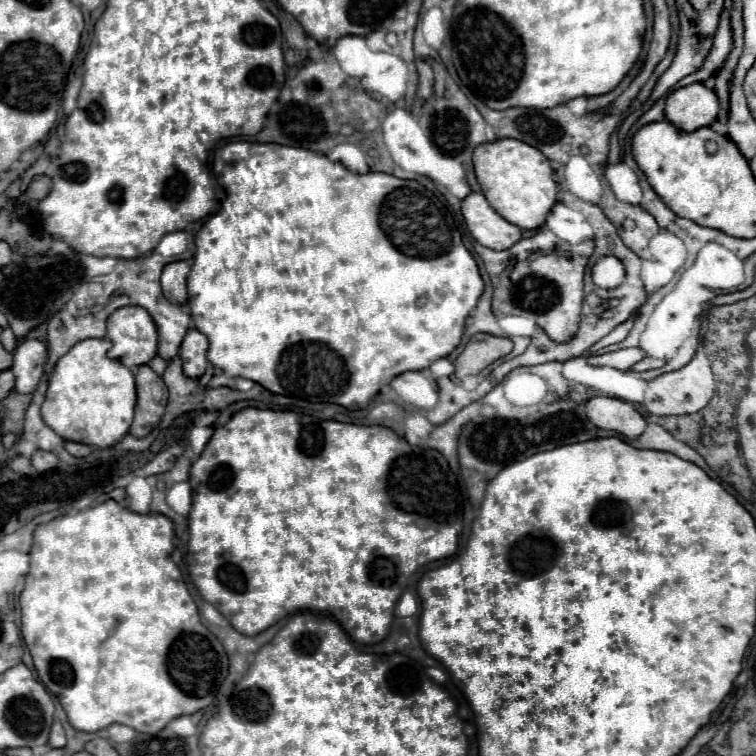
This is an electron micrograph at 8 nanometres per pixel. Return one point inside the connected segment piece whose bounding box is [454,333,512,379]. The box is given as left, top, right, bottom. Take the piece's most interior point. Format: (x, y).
(483, 349)

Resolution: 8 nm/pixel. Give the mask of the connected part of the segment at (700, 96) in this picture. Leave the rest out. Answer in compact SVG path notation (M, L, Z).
M702 83L680 87L666 97L666 119L682 131L712 125L718 115L718 97Z

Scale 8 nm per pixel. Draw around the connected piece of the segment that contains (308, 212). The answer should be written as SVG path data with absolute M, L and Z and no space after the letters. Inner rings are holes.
M226 143L216 151L212 171L218 171L218 181L226 189L226 201L196 233L196 255L188 275L188 303L196 329L210 341L208 361L214 367L230 377L252 379L278 395L294 395L312 403L328 401L348 409L366 409L378 391L396 375L412 369L428 369L436 359L448 357L458 347L466 317L484 291L484 281L456 225L450 223L452 219L432 191L418 181L398 179L388 173L352 173L340 163L330 161L324 153L276 143Z

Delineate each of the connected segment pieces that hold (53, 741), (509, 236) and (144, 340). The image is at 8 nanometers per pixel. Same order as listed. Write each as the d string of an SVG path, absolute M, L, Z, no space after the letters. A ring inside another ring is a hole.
M54 721L52 725L52 731L50 731L50 741L48 741L50 747L64 747L66 745L66 733L64 733L64 727L60 721Z
M480 191L462 201L462 215L472 237L488 249L504 251L522 239L522 229L500 217Z
M144 307L116 309L108 317L106 339L112 341L108 357L118 359L126 367L146 365L158 353L158 331Z

